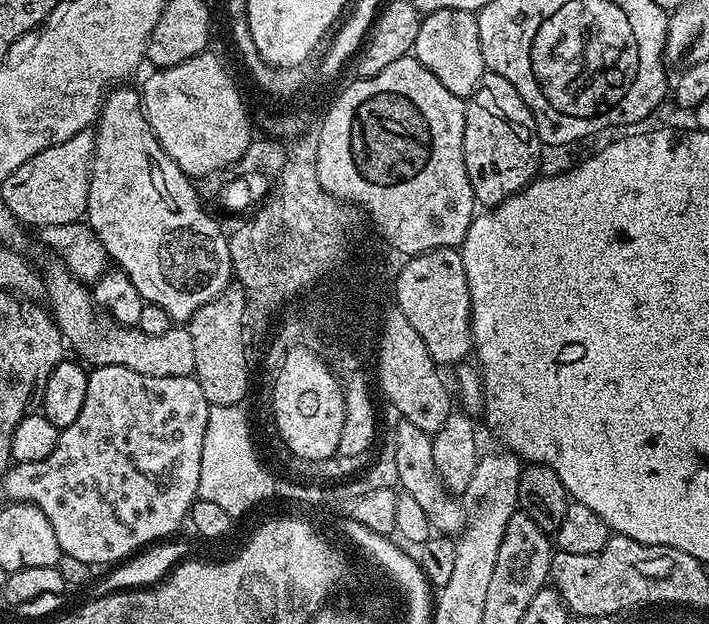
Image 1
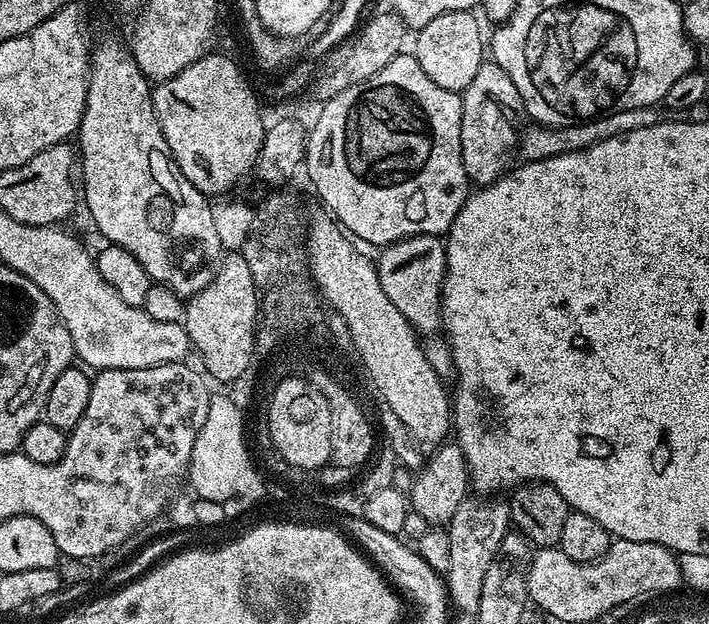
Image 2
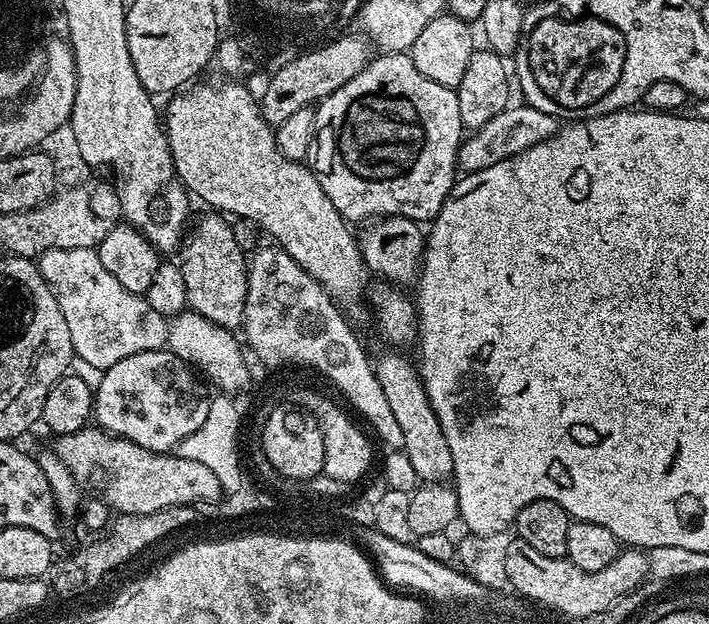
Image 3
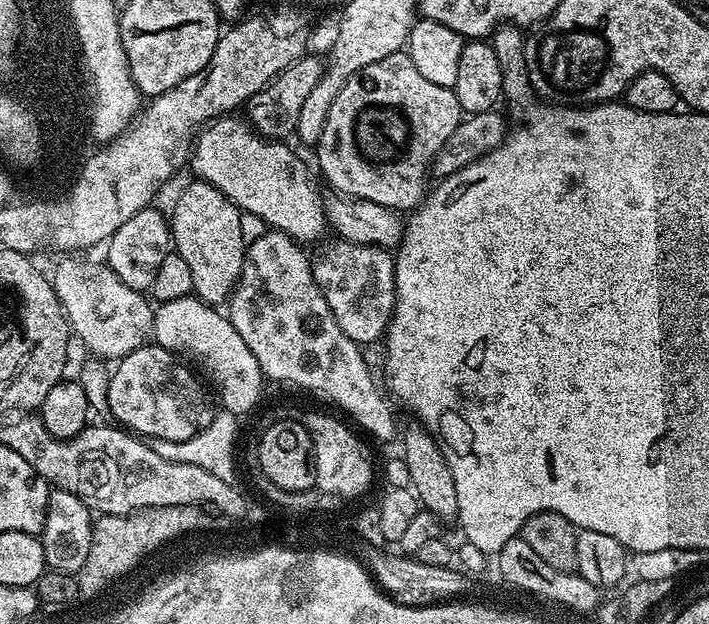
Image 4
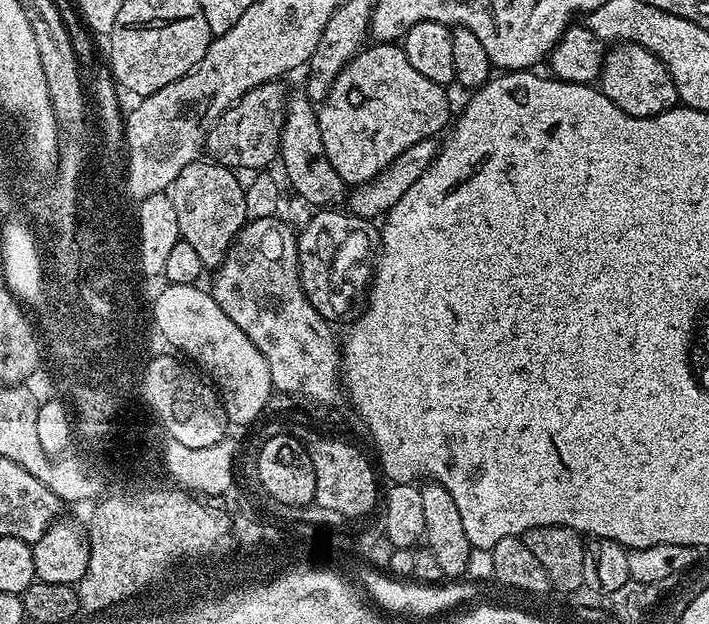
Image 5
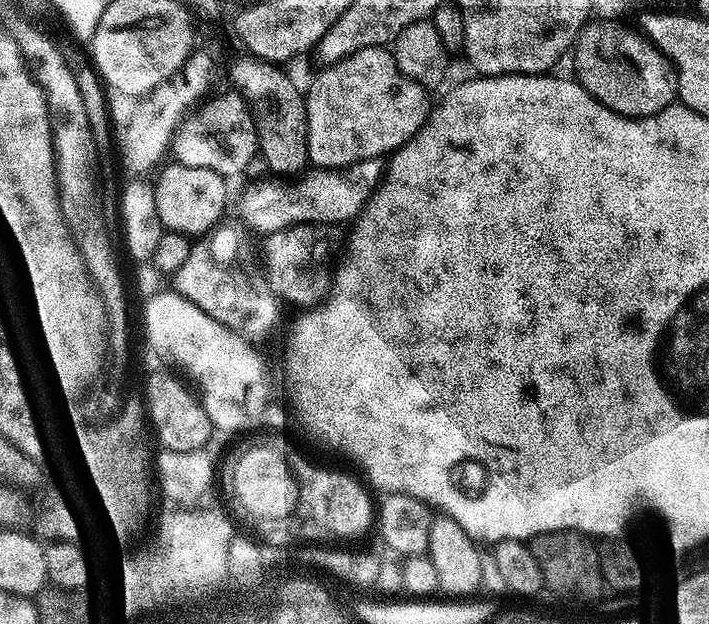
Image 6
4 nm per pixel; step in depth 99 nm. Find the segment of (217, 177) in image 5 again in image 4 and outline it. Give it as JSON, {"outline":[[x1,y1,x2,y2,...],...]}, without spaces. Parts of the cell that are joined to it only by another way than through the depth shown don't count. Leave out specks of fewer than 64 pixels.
{"outline":[[203,182,192,185,176,200,170,212,171,247,190,266,192,291,203,304,224,306,240,277,246,251,246,233,240,221,241,211,218,189]]}

